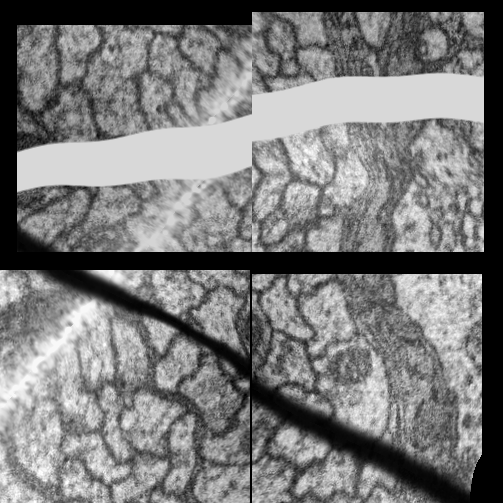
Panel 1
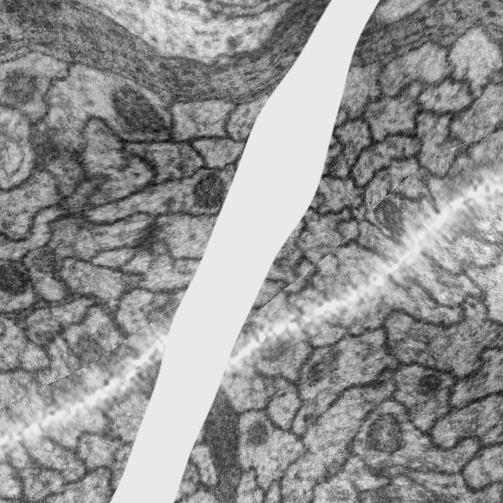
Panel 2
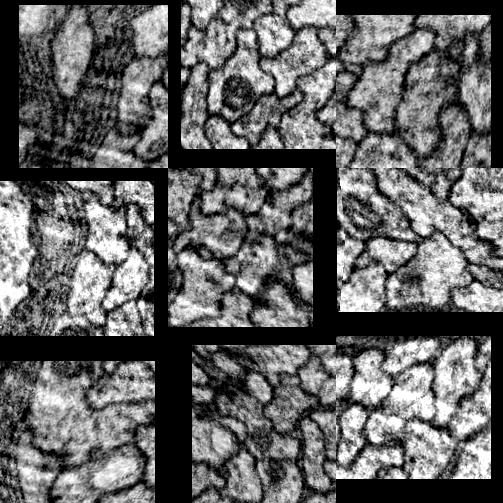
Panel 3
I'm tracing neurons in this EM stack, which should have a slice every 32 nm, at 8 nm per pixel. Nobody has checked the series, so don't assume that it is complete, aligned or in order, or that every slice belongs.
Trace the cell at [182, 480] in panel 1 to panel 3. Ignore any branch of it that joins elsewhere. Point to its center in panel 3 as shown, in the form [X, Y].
[316, 479]

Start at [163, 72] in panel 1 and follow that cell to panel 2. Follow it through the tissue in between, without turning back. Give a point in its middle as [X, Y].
[445, 288]

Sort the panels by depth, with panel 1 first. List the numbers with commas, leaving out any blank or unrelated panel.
1, 3, 2

